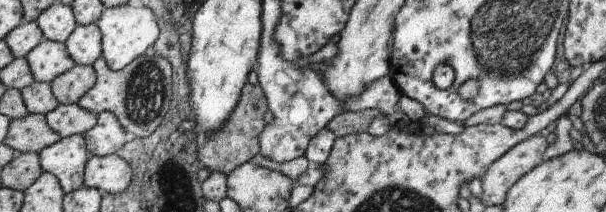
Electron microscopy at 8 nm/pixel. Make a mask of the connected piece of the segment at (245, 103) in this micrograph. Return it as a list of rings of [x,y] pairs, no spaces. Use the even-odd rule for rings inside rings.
[[[246,81],[242,86],[237,104],[234,105],[231,114],[225,119],[225,124],[217,129],[212,136],[206,136],[202,143],[197,143],[197,157],[201,166],[205,166],[210,171],[220,170],[227,175],[231,169],[241,163],[248,162],[249,159],[259,151],[259,135],[264,129],[265,123],[262,120],[266,113],[267,101],[265,100],[261,87]]]

